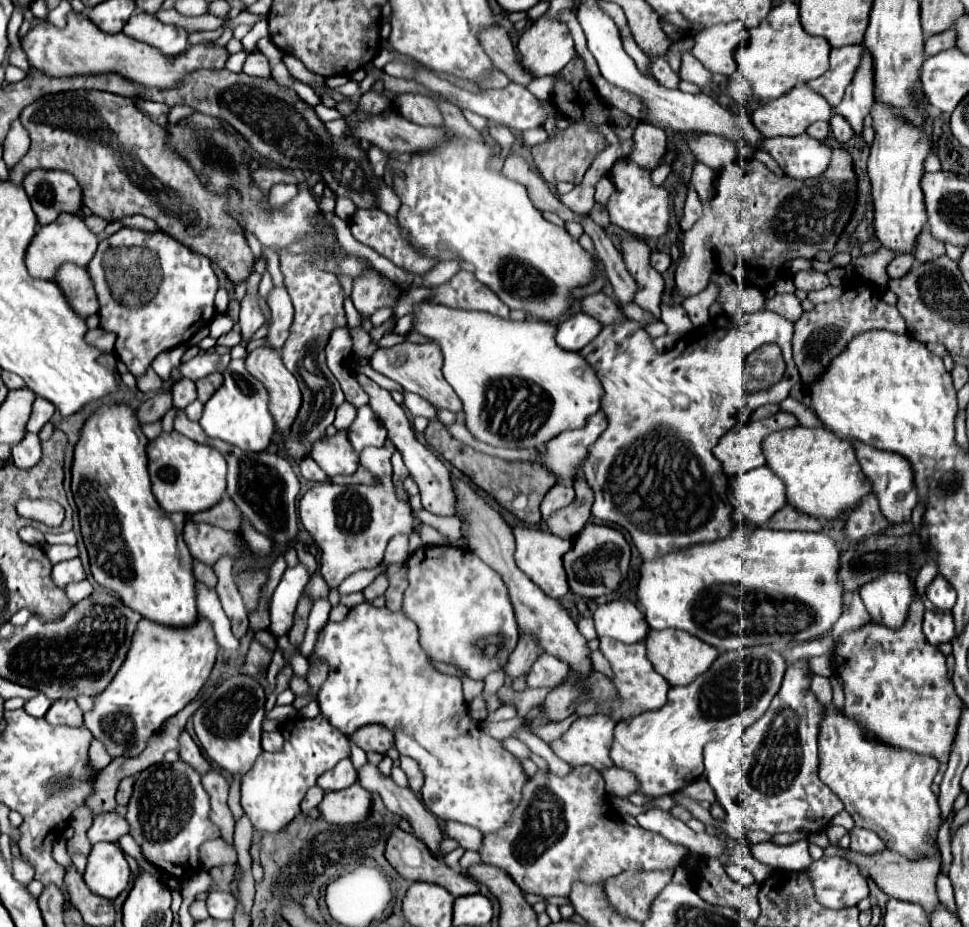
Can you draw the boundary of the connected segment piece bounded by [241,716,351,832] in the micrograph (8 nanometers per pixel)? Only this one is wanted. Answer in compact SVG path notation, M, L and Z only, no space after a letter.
M323 716L317 718L293 718L281 724L285 746L279 752L263 752L259 762L251 768L251 774L241 778L241 806L249 816L251 824L261 832L279 832L287 826L301 810L299 804L309 788L315 786L317 778L331 770L339 760L349 758L349 738L335 730Z

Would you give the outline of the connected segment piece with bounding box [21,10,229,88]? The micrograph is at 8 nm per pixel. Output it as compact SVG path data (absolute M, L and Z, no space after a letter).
M77 12L67 14L67 24L63 28L51 24L49 20L37 22L23 38L21 46L27 52L29 64L43 70L49 76L77 76L77 74L103 74L103 72L119 72L125 78L131 78L145 86L171 88L175 86L183 74L199 68L225 68L229 54L225 48L213 48L211 44L197 44L181 54L179 58L161 56L151 46L143 46L143 42L135 42L123 32L107 34L99 30L89 18Z

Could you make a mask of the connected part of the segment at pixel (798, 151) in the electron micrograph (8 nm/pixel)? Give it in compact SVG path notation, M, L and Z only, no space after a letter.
M809 134L793 138L765 138L757 148L769 152L781 170L797 180L819 178L831 162L831 148Z

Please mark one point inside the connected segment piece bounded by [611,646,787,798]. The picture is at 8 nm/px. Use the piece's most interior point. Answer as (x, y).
(664, 748)

